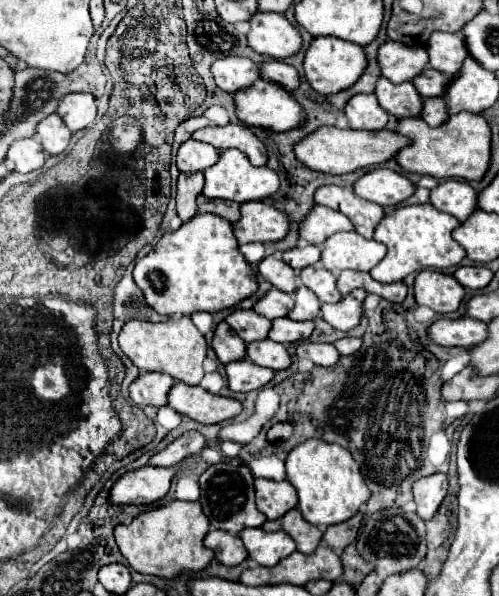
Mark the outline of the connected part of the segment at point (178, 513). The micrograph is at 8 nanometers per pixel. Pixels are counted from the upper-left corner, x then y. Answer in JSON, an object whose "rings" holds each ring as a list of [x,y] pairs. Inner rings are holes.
{"rings":[[[172,500],[144,514],[138,514],[130,524],[118,524],[114,528],[114,538],[120,552],[136,572],[172,578],[180,572],[204,570],[214,558],[214,552],[202,542],[206,532],[208,518],[204,516],[200,502]]]}

